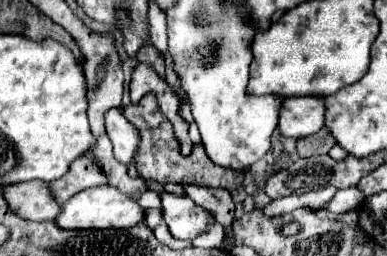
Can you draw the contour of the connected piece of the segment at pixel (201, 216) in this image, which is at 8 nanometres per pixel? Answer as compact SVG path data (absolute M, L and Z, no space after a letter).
M172 193L162 195L164 221L170 227L170 233L178 239L196 239L202 235L210 223L214 223L214 215L208 209L196 205L190 197L178 197Z

